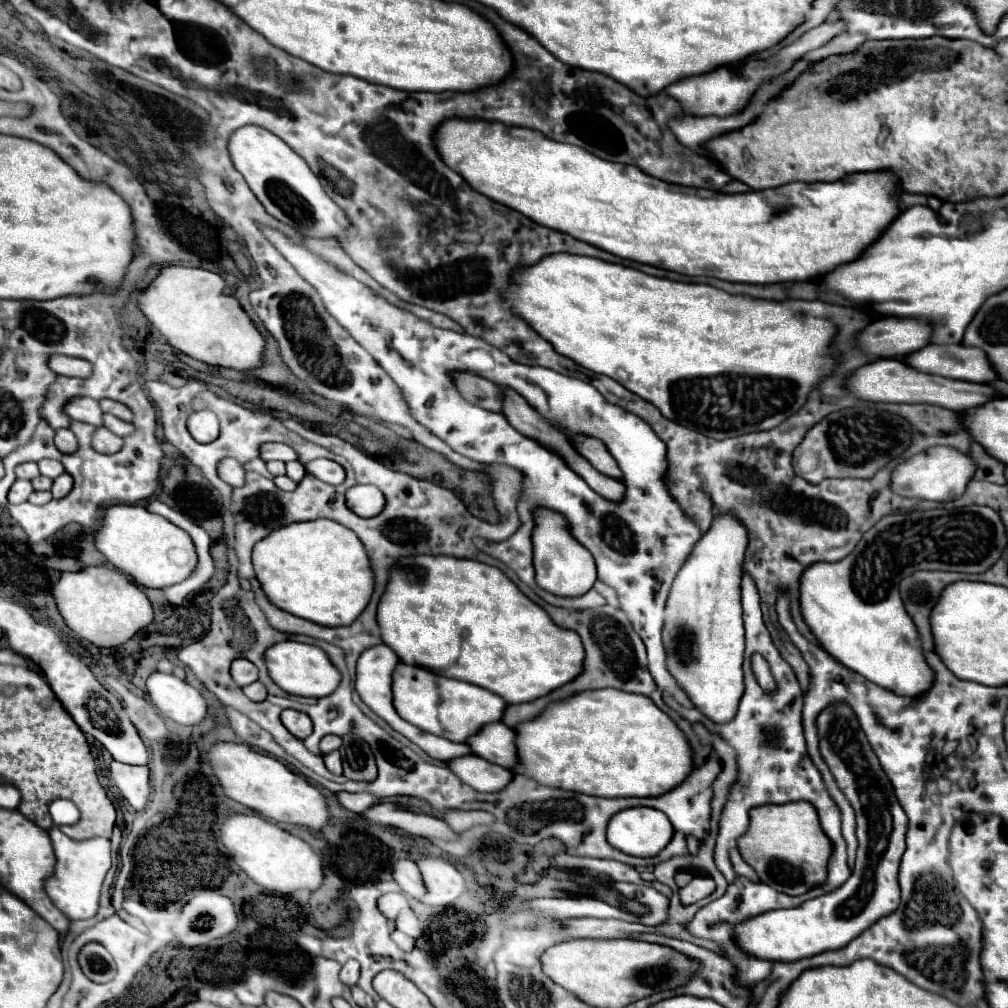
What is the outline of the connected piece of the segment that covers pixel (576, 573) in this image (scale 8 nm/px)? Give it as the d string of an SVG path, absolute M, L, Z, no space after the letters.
M535 507L533 519L533 565L537 573L537 585L561 597L577 597L587 593L597 579L595 559L583 545L579 545L579 541L573 539L571 527L567 527L563 513L555 513L547 507Z

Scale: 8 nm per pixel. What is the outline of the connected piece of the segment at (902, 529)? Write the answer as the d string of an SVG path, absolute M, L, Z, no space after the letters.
M967 505L957 509L931 509L931 511L907 511L881 517L857 543L851 555L837 563L811 565L801 577L801 609L803 619L815 631L817 639L839 663L851 671L863 675L867 681L877 683L895 695L919 697L931 689L935 671L927 665L923 655L917 627L899 595L899 557L901 555L901 579L913 571L959 571L959 573L985 573L1001 557L1007 547L1005 525L991 507Z

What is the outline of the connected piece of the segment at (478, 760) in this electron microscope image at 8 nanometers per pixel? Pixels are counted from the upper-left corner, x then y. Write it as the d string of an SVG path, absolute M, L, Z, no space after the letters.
M465 755L453 759L449 761L449 767L463 783L471 785L475 791L481 793L497 793L499 789L505 789L507 783L511 783L513 779L513 773L509 769L491 765L479 755Z

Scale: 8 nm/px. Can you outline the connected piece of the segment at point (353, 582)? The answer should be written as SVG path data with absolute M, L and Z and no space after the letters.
M333 519L291 523L273 531L255 545L253 567L273 605L323 627L351 625L375 589L375 575L363 543Z

